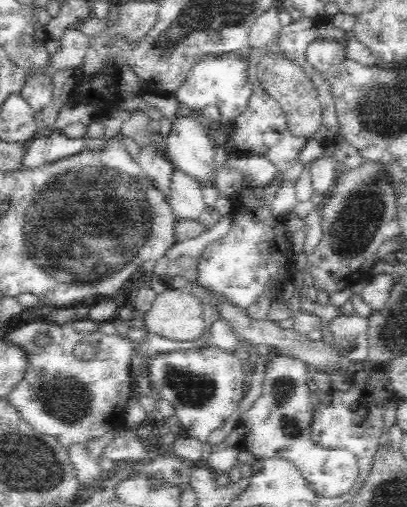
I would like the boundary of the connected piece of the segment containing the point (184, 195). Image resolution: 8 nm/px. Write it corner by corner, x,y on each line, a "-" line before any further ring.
174,169
168,200
173,216
177,219
197,221
206,207
201,190
201,185
191,179
191,176

